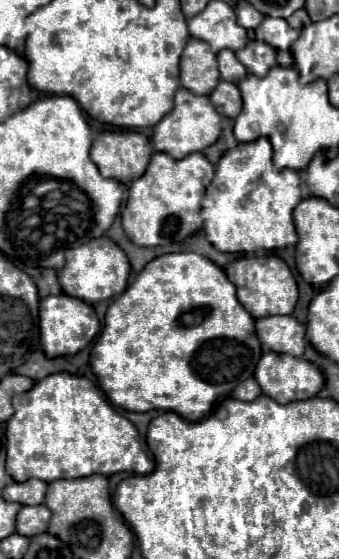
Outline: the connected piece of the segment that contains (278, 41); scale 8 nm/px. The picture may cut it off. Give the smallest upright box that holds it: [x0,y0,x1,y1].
[261,17,299,51]

